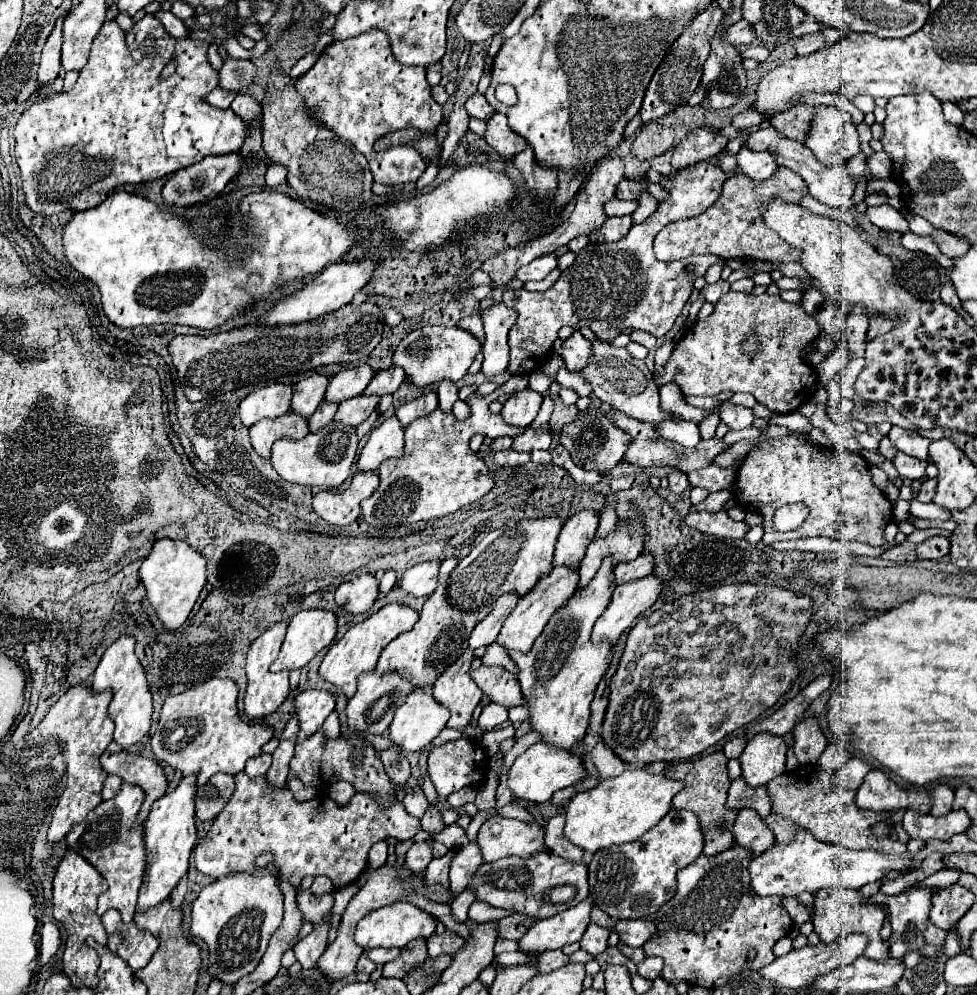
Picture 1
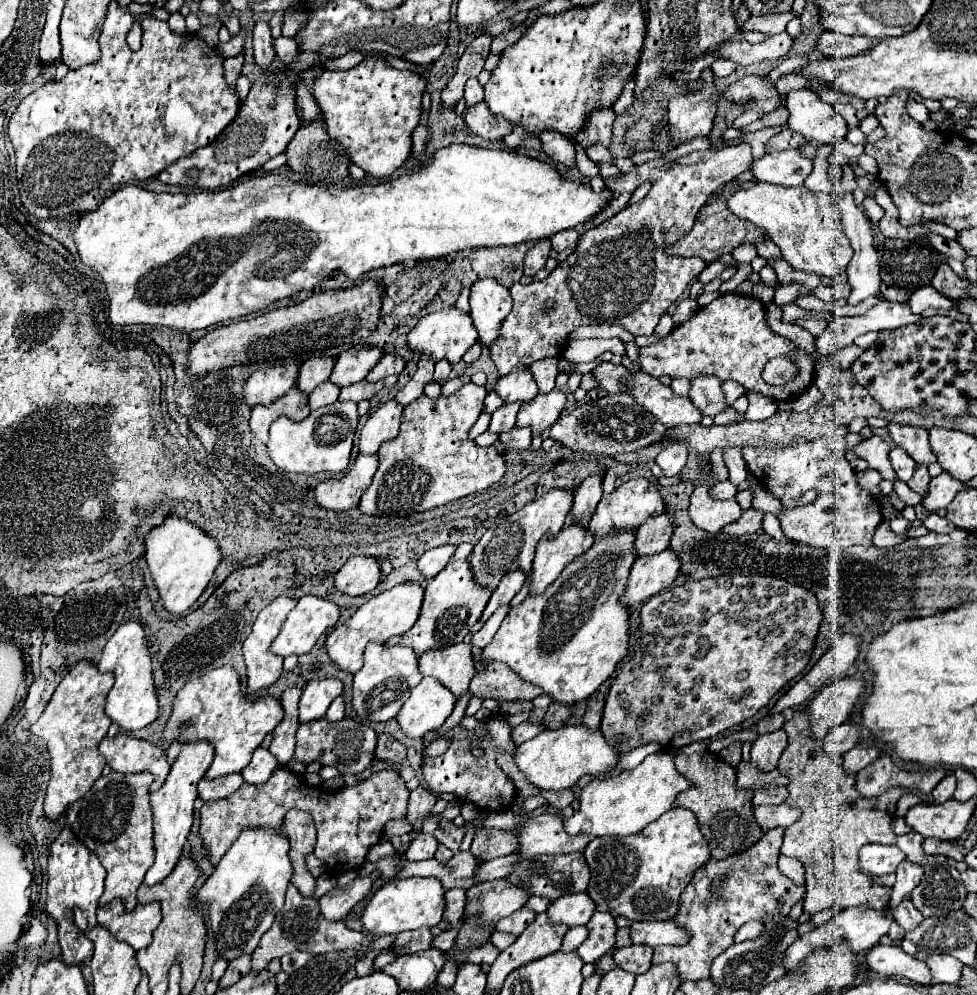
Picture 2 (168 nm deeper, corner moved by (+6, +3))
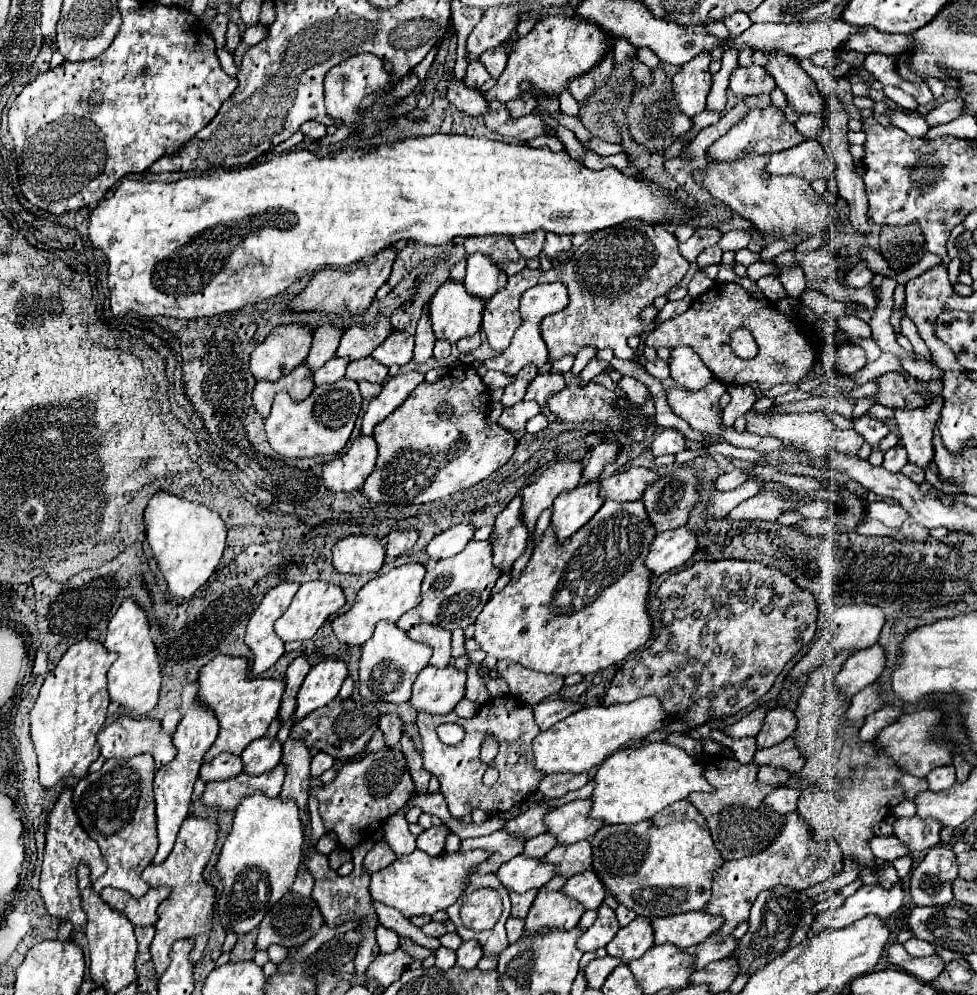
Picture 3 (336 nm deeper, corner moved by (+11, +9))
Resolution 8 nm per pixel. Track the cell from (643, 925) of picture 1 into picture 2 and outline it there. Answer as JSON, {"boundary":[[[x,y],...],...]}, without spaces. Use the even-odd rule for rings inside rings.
{"boundary":[[[673,920],[667,922],[631,922],[631,942],[633,944],[647,944],[647,946],[659,946],[659,944],[683,944],[687,942],[689,934],[683,932],[683,928],[675,926]]]}

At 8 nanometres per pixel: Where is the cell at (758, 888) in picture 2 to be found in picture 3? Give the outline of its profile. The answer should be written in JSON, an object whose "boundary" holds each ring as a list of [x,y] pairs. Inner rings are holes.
{"boundary":[[[798,812],[788,814],[786,828],[782,828],[782,836],[778,836],[776,842],[766,852],[742,858],[742,860],[724,862],[724,866],[716,872],[714,884],[712,884],[712,898],[710,898],[710,904],[706,906],[706,912],[710,912],[714,916],[722,916],[724,926],[718,932],[714,932],[714,936],[710,936],[710,940],[706,940],[694,948],[686,948],[686,952],[694,952],[694,956],[698,956],[696,968],[700,970],[714,960],[724,960],[724,958],[732,956],[734,948],[738,946],[738,940],[732,936],[732,930],[738,924],[748,920],[750,908],[762,890],[774,888],[776,884],[792,886],[796,890],[810,888],[814,884],[826,882],[828,878],[840,874],[842,866],[844,866],[842,860],[844,860],[844,854],[840,852],[838,844],[834,844],[834,840],[828,838],[824,842],[816,842],[808,824],[800,818],[800,814]]]}

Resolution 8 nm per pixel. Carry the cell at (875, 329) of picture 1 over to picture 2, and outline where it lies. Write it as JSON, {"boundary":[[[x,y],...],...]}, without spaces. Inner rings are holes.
{"boundary":[[[921,286],[913,292],[913,296],[907,300],[907,306],[913,308],[913,314],[921,314],[925,308],[943,308],[943,310],[959,310],[959,304],[941,292],[937,292],[933,286]]]}

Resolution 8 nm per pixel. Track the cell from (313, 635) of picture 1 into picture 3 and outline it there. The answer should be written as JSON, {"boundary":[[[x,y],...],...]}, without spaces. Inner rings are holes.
{"boundary":[[[324,580],[306,582],[306,584],[302,584],[300,590],[296,592],[292,604],[290,604],[288,610],[282,614],[282,618],[276,620],[274,630],[276,630],[276,634],[278,634],[284,642],[290,642],[290,640],[310,640],[310,638],[316,634],[316,630],[326,622],[326,618],[332,616],[332,614],[336,614],[344,604],[346,604],[344,592],[342,592],[342,588],[338,588],[336,584],[330,584],[330,582],[324,582]]]}

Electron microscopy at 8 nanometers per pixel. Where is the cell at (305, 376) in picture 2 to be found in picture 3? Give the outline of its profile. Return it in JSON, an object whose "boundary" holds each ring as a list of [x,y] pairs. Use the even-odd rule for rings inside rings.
{"boundary":[[[326,324],[326,326],[320,326],[314,330],[312,348],[306,358],[310,370],[316,370],[318,366],[326,364],[336,354],[340,338],[342,338],[342,330],[334,324]]]}

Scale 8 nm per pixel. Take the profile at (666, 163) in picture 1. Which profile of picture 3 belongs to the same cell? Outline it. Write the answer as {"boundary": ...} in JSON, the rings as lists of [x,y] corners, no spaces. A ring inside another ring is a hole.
{"boundary":[[[594,136],[588,142],[582,142],[582,146],[588,148],[588,150],[592,150],[592,152],[596,152],[596,154],[602,154],[602,156],[622,152],[622,146],[620,144],[608,144],[608,142],[602,142],[602,140],[594,138]]]}

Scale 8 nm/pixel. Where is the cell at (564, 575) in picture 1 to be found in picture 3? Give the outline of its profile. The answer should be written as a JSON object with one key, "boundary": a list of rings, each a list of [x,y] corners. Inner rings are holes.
{"boundary":[[[598,480],[562,492],[554,500],[554,514],[552,514],[552,528],[558,540],[562,542],[570,538],[578,528],[582,528],[582,524],[586,524],[598,512],[602,504],[604,498],[600,496]]]}

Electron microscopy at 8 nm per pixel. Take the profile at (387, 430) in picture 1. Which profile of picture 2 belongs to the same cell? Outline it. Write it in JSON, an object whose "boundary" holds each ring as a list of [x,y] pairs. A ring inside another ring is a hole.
{"boundary":[[[387,402],[379,406],[365,422],[359,436],[359,454],[377,454],[383,442],[393,440],[399,434],[399,418],[403,406],[397,402]]]}

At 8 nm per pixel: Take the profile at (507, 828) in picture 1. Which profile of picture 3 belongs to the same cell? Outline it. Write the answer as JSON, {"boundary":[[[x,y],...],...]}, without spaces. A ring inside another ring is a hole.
{"boundary":[[[574,800],[554,808],[550,814],[546,814],[548,832],[554,834],[560,844],[574,844],[592,838],[604,826],[604,822],[590,818],[590,808],[590,800]]]}

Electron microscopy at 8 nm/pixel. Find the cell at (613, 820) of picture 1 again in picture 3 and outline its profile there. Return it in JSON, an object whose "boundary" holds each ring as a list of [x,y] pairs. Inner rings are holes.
{"boundary":[[[644,740],[640,746],[618,750],[602,762],[596,772],[590,816],[602,818],[606,824],[636,824],[678,800],[686,800],[692,792],[714,792],[704,778],[704,764],[696,756],[686,754],[680,746]]]}

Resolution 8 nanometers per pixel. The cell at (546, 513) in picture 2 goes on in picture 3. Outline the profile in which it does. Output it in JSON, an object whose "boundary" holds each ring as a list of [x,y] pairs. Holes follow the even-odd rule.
{"boundary":[[[566,460],[566,462],[554,464],[536,482],[528,484],[522,490],[522,496],[524,496],[522,520],[526,522],[528,530],[534,530],[540,512],[552,506],[552,502],[560,492],[576,488],[580,484],[580,478],[582,478],[582,462]]]}

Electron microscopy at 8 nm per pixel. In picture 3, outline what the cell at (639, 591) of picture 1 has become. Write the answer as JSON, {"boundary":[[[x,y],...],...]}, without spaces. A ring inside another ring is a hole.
{"boundary":[[[688,526],[666,530],[656,536],[646,558],[646,566],[650,568],[652,576],[662,576],[670,570],[684,566],[696,552],[696,548],[698,538]]]}

